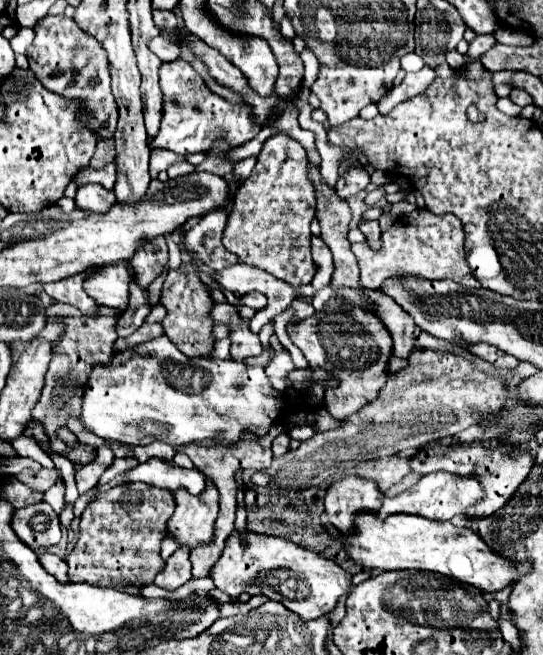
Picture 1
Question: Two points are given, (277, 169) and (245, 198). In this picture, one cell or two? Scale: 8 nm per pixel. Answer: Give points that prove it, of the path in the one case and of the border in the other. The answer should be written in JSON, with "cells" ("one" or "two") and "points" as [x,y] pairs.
{"cells":"one","points":[[264,187]]}

